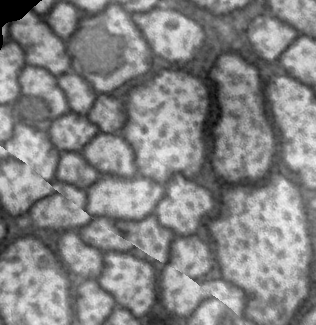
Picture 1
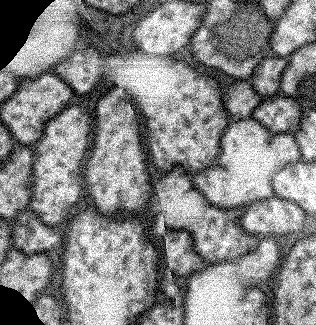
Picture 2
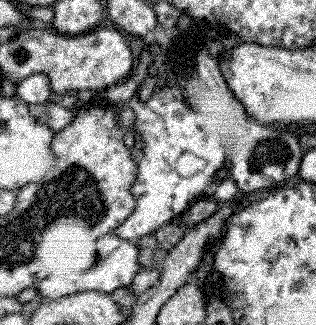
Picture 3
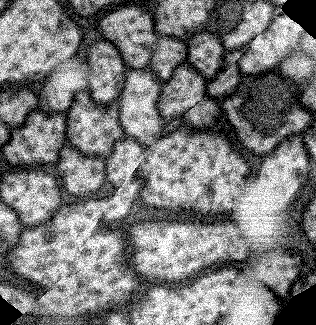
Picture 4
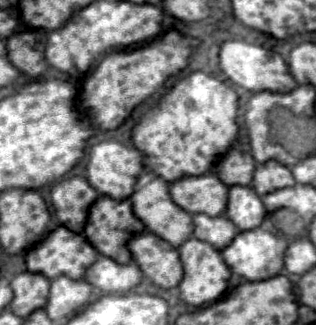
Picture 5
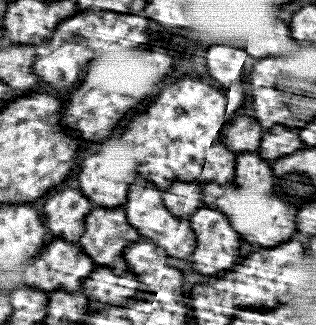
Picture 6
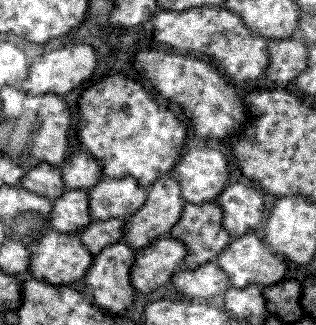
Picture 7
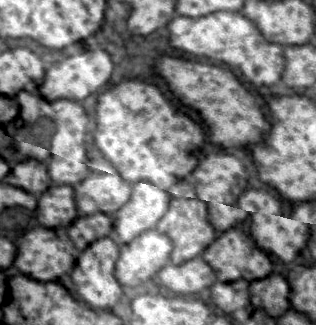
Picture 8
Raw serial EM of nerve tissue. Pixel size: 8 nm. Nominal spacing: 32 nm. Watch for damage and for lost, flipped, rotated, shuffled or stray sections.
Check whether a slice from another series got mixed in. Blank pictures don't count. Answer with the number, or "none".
3

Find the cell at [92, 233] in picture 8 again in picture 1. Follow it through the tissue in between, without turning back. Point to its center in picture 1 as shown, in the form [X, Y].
[72, 167]

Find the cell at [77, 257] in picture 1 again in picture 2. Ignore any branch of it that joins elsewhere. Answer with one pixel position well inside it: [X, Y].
[262, 264]

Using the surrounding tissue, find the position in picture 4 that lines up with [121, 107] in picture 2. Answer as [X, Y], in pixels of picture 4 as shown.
[239, 236]

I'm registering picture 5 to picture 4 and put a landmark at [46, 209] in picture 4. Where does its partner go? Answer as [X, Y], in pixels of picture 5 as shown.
[25, 196]

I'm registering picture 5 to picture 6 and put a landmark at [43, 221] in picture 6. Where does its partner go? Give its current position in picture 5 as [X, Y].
[47, 208]

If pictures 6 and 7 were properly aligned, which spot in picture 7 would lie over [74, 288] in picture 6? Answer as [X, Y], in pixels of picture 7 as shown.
[235, 282]

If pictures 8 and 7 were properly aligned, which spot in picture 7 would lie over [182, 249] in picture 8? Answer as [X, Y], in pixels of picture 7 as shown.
[198, 254]

